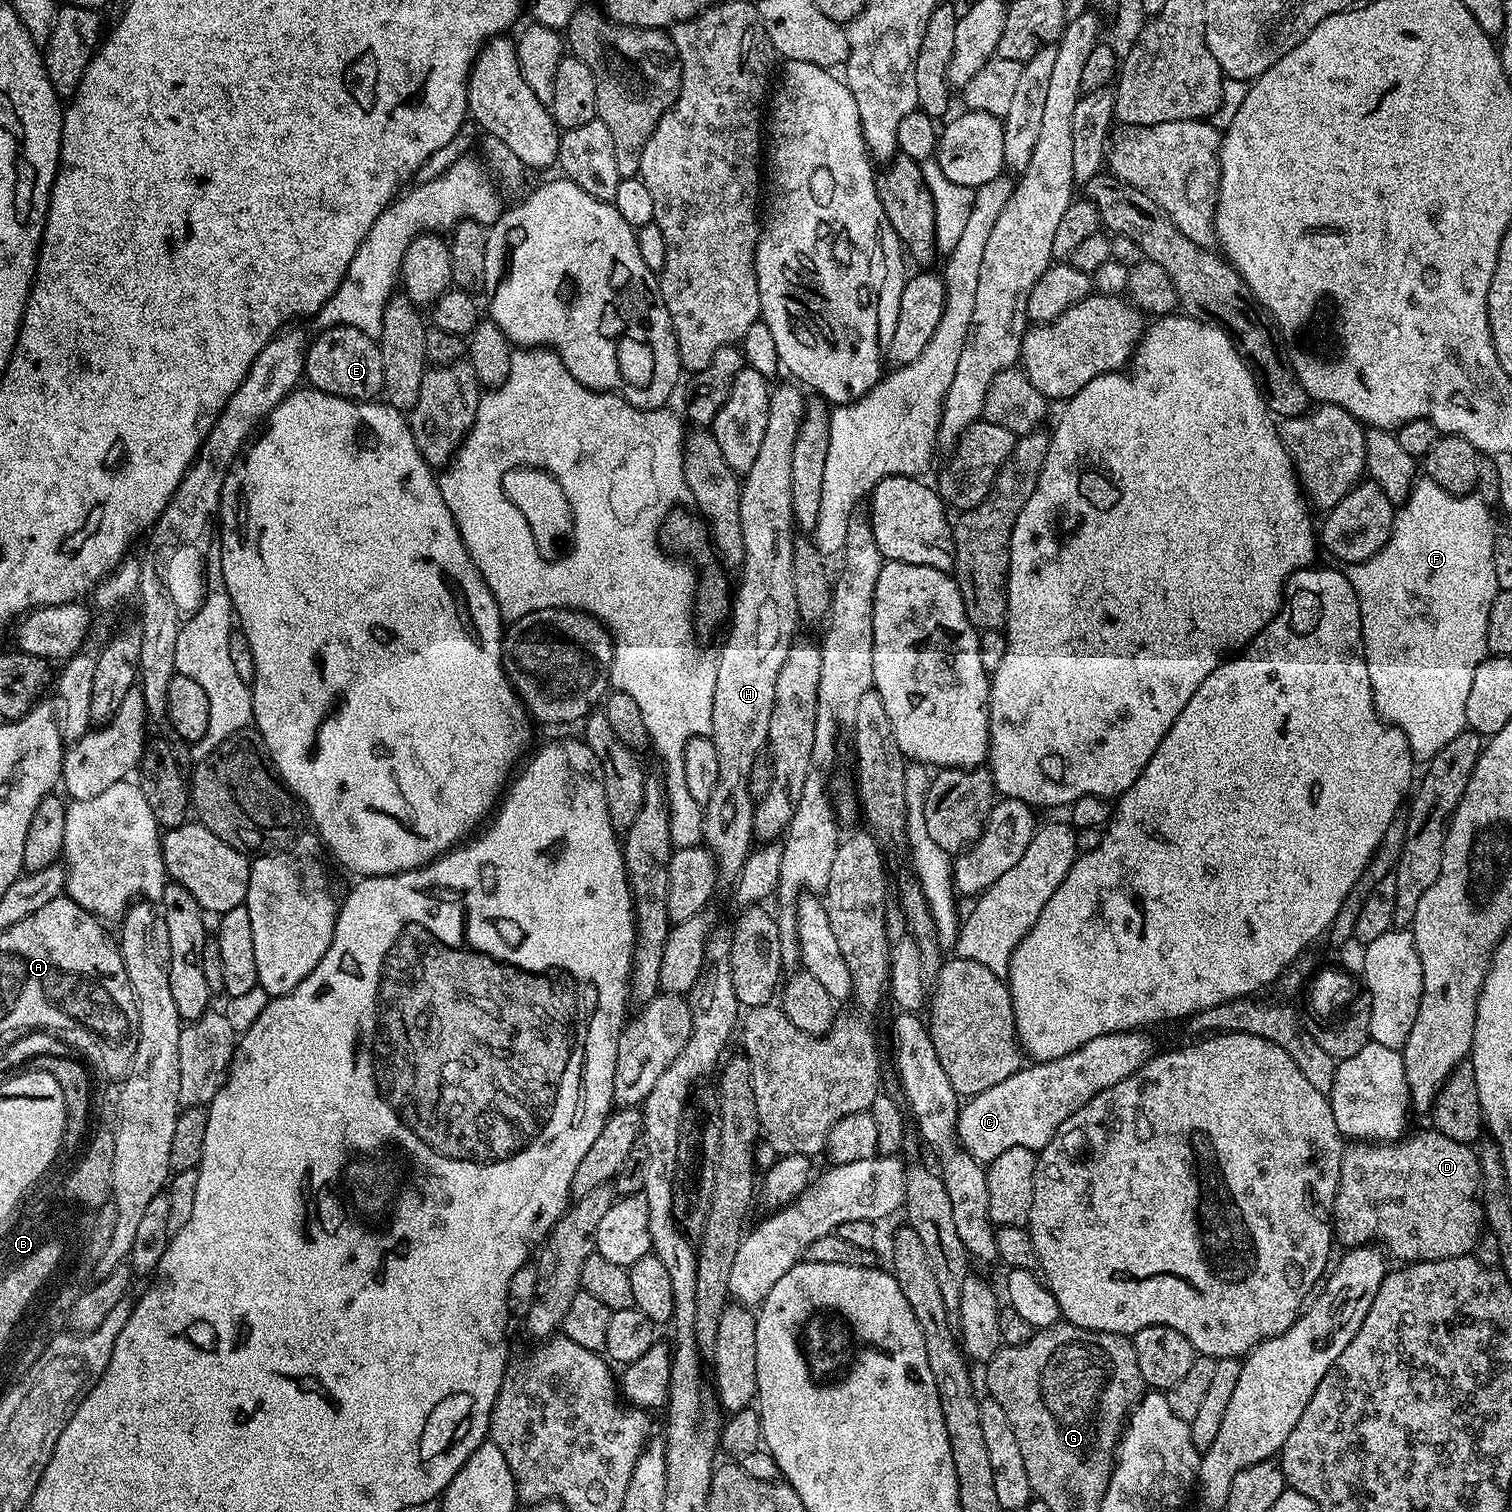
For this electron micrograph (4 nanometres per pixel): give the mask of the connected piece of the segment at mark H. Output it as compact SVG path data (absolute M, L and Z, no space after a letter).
M795 383L780 384L773 387L770 391L770 410L766 418L766 438L762 438L762 447L758 450L758 458L754 458L754 466L750 466L748 472L743 473L742 483L740 485L740 521L742 522L742 542L744 543L744 562L742 571L744 574L740 578L740 589L735 589L734 599L730 604L730 625L732 629L728 632L728 637L724 640L724 645L720 648L720 656L716 660L716 681L714 682L714 710L712 711L712 731L710 739L714 742L714 750L718 750L718 783L714 786L714 795L710 802L703 807L704 809L704 838L703 843L709 852L716 857L716 875L721 885L735 885L740 879L740 872L744 868L744 863L749 852L754 847L754 814L756 806L750 794L750 770L754 767L754 762L765 751L768 742L768 731L770 730L770 710L774 710L774 686L778 683L778 674L782 671L782 664L790 654L792 645L797 639L796 627L801 627L802 621L798 614L798 598L794 590L794 521L792 518L792 499L790 498L790 458L794 458L794 438L798 438L798 430L802 426L804 417L804 406L806 396Z

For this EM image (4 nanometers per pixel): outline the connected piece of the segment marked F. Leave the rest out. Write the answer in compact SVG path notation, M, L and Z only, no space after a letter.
M1420 478L1413 483L1412 491L1404 500L1404 503L1395 509L1395 516L1392 524L1392 536L1384 546L1373 557L1366 558L1365 561L1359 561L1356 564L1349 564L1346 568L1346 575L1350 586L1354 586L1354 594L1358 594L1358 602L1360 603L1360 638L1362 641L1362 655L1366 662L1366 670L1370 670L1370 686L1372 687L1372 697L1374 698L1374 706L1376 712L1380 715L1380 719L1385 724L1392 724L1398 730L1402 730L1402 734L1406 734L1406 742L1410 742L1410 750L1413 757L1417 761L1427 762L1432 759L1434 754L1438 754L1438 750L1442 750L1442 746L1446 746L1446 742L1450 742L1454 738L1458 738L1458 734L1468 728L1466 722L1466 698L1470 698L1470 682L1474 682L1474 670L1478 670L1478 666L1484 661L1484 657L1488 655L1488 647L1486 646L1486 621L1490 618L1490 606L1494 604L1494 598L1497 592L1501 591L1498 586L1498 578L1494 578L1494 542L1498 535L1497 529L1492 529L1492 516L1489 505L1484 503L1484 499L1475 494L1466 496L1455 496L1446 490L1442 490L1442 486L1438 486L1438 482L1427 478Z

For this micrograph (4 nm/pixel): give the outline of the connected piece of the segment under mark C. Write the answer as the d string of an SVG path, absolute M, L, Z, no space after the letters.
M1140 1030L1102 1034L1086 1042L1069 1056L1032 1062L1029 1063L1029 1068L1028 1065L1021 1066L1017 1072L1010 1074L1010 1078L1006 1078L1006 1082L998 1082L998 1086L990 1086L990 1090L982 1090L982 1094L965 1099L960 1117L956 1120L956 1139L960 1141L960 1147L981 1162L990 1162L998 1158L998 1154L1014 1146L1033 1150L1045 1148L1050 1138L1054 1138L1058 1126L1062 1126L1062 1122L1066 1122L1070 1114L1082 1110L1082 1106L1086 1106L1090 1098L1102 1094L1102 1090L1110 1090L1110 1086L1122 1082L1122 1078L1134 1074L1152 1059L1152 1040L1144 1034Z

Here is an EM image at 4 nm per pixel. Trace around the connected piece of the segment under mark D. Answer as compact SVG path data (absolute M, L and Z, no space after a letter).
M1435 1130L1428 1132L1416 1132L1405 1135L1399 1142L1356 1142L1345 1147L1342 1166L1340 1167L1340 1185L1336 1191L1336 1207L1332 1209L1334 1221L1334 1236L1337 1241L1344 1243L1345 1249L1358 1248L1379 1242L1381 1245L1389 1244L1396 1248L1398 1255L1404 1262L1419 1262L1421 1260L1441 1260L1442 1258L1454 1258L1455 1256L1467 1256L1475 1253L1476 1243L1485 1231L1483 1202L1480 1199L1480 1157L1477 1149L1470 1144L1454 1142L1452 1138L1446 1138L1446 1134Z

